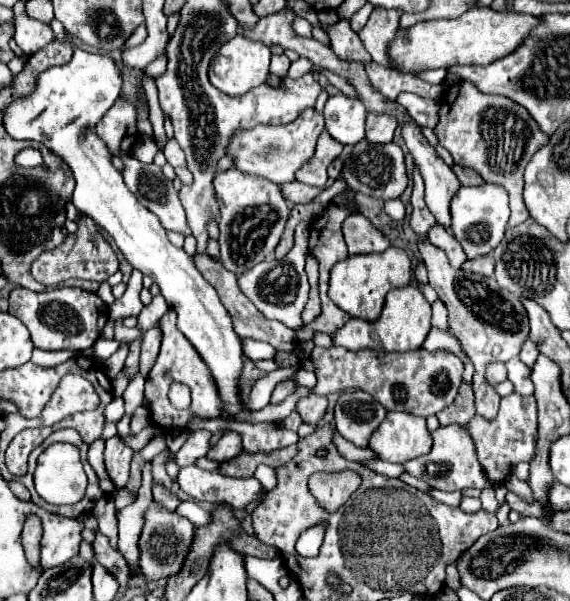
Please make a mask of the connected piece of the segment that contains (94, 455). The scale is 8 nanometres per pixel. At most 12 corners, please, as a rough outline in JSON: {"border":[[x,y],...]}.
{"border":[[93,441],[87,461],[97,471],[99,485],[109,493],[109,477],[103,465],[105,443]]}

